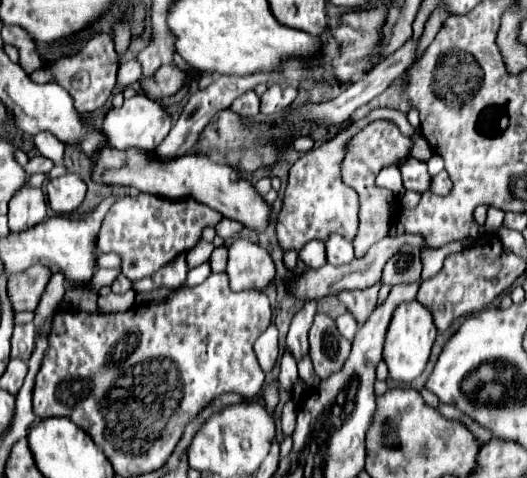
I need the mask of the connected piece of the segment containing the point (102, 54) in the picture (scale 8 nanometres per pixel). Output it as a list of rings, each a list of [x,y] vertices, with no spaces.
[[[93,33],[91,39],[87,41],[87,45],[81,51],[77,51],[75,55],[69,55],[69,57],[61,57],[59,61],[37,69],[29,77],[35,83],[53,81],[53,83],[65,87],[69,91],[69,95],[73,97],[73,101],[75,101],[77,113],[85,115],[85,113],[91,113],[91,111],[105,105],[105,101],[109,99],[109,95],[115,87],[117,69],[119,69],[119,57],[113,49],[111,37],[107,33]]]

